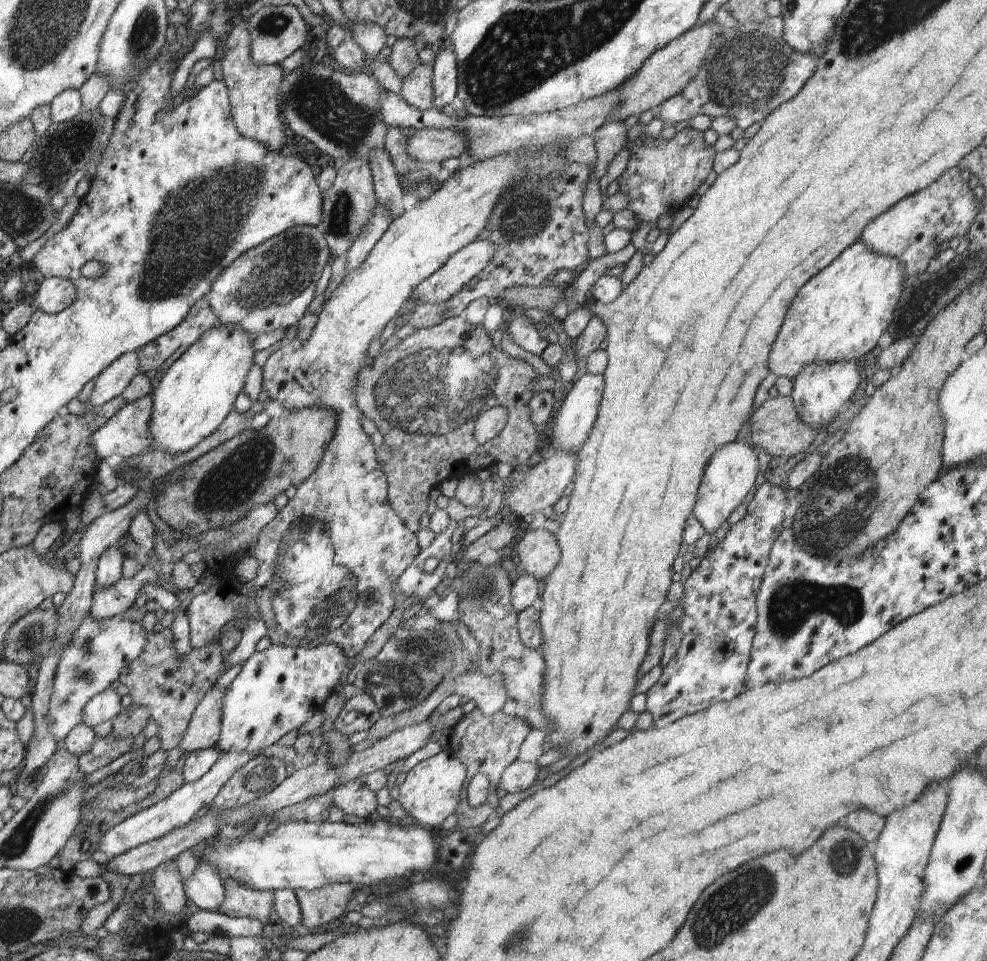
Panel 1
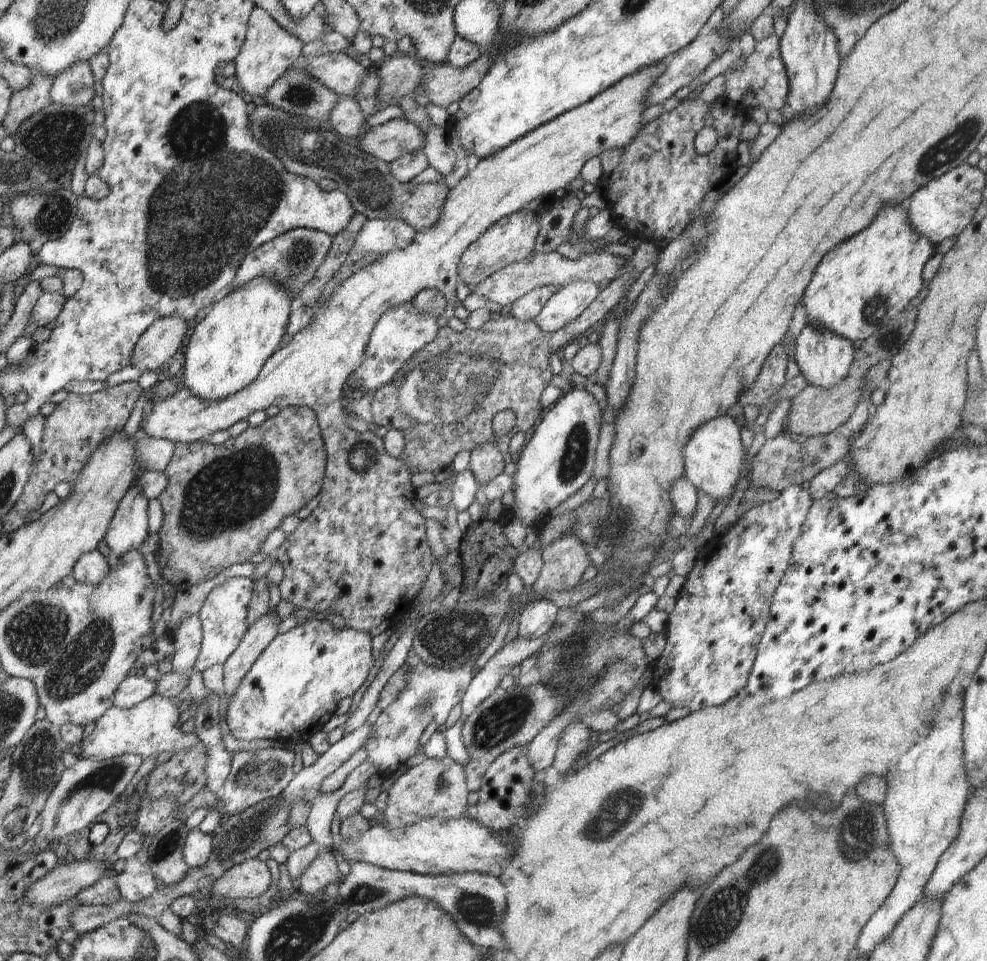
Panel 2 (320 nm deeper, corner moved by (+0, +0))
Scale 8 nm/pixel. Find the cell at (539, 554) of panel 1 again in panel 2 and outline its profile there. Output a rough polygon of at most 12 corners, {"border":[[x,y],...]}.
{"border":[[574,535],[539,551],[536,594],[575,588],[592,573]]}

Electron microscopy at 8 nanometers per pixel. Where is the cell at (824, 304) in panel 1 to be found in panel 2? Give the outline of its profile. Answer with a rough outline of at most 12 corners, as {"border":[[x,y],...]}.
{"border":[[902,205],[820,260],[808,324],[859,345],[920,294]]}

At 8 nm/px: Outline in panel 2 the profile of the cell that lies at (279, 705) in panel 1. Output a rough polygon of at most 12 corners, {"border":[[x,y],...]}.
{"border":[[278,634],[230,702],[242,742],[308,742],[375,664],[372,636]]}

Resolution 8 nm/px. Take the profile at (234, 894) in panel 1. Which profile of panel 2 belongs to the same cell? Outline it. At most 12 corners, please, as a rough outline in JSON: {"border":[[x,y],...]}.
{"border":[[255,857],[226,870],[212,898],[253,899],[271,884]]}

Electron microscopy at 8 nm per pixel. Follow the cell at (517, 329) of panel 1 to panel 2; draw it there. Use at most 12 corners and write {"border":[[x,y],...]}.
{"border":[[592,280],[568,284],[533,322],[557,332],[576,320],[600,292]]}

